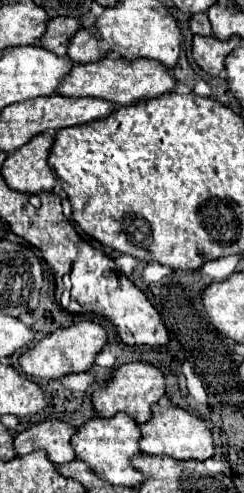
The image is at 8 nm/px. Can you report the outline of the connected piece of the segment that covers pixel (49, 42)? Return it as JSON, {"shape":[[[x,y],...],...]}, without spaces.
{"shape":[[[51,18],[47,22],[47,32],[43,34],[43,40],[41,42],[41,48],[47,48],[49,52],[55,52],[57,56],[65,56],[67,54],[67,42],[71,38],[73,32],[77,32],[81,28],[79,20],[75,18]]]}

